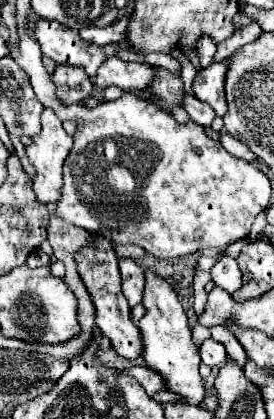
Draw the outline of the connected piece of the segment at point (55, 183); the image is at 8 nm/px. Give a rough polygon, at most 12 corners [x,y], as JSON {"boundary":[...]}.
{"boundary":[[44,108],[42,132],[24,146],[36,170],[40,202],[56,202],[62,164],[72,150],[54,110]]}

